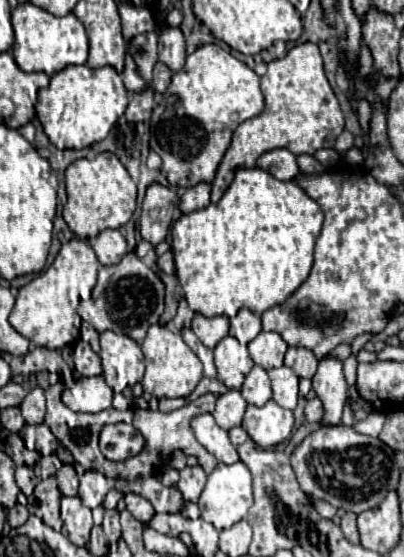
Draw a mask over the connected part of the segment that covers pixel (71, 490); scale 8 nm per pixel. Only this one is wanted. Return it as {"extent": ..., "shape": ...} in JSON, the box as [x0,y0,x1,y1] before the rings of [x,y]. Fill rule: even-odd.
{"extent":[56,465,78,495],"shape":[[[62,465],[62,469],[56,473],[56,479],[62,495],[78,495],[78,475],[72,465]]]}

